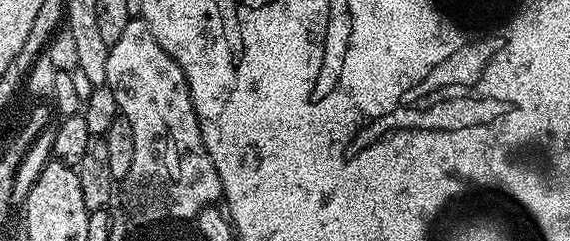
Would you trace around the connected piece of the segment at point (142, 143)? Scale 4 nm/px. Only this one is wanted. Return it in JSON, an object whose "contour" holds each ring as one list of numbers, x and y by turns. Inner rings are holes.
{"contour":[[132,17,119,40,108,46,105,73,105,86,113,89,120,116,133,125,133,165,121,181,123,203,128,213,139,223,163,223,166,219,194,220,201,209,218,204,223,193,221,177,213,165,213,157,209,157,205,149,185,73,181,65,177,65,161,45,157,45,157,37,153,37,142,17]]}

